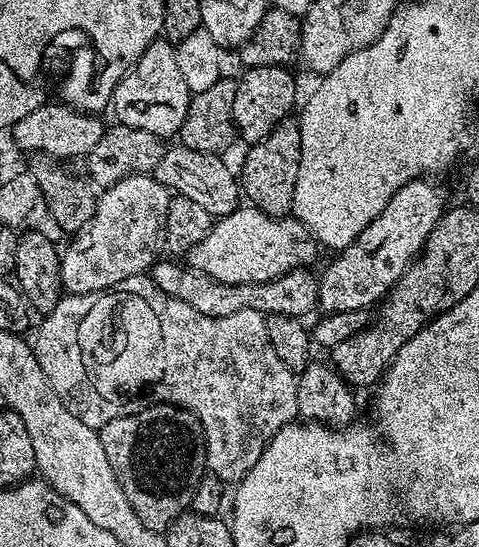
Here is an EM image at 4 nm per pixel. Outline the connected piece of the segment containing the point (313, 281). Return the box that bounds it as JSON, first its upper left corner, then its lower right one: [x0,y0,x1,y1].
[149,258,319,317]

